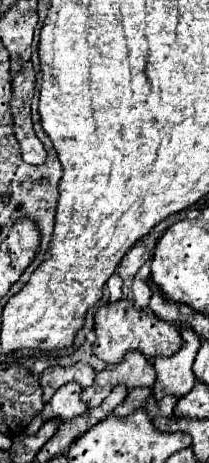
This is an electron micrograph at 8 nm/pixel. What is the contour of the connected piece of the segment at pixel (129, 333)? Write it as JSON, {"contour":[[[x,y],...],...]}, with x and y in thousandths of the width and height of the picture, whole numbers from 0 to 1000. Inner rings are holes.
{"contour":[[[565,648],[545,657],[488,661],[450,687],[450,717],[459,717],[459,743],[440,747],[440,756],[507,786],[584,782],[593,769],[632,756],[660,756],[727,778],[756,769],[823,769],[852,760],[852,752],[871,752],[871,726],[852,704],[727,683],[727,674],[708,670],[699,674],[651,670],[632,652],[603,648]]]}

